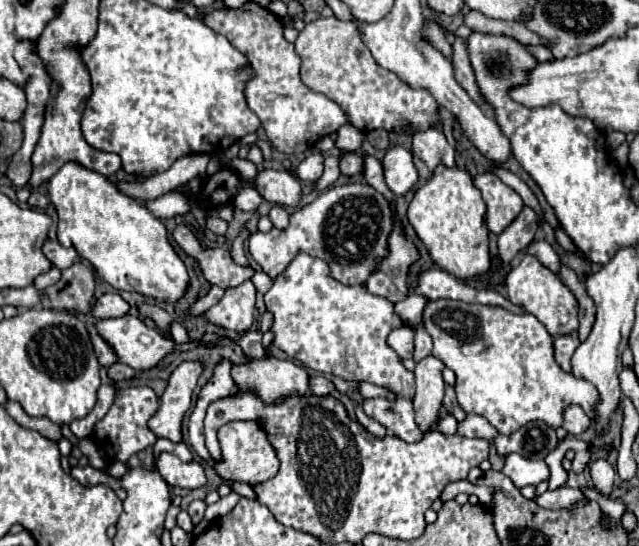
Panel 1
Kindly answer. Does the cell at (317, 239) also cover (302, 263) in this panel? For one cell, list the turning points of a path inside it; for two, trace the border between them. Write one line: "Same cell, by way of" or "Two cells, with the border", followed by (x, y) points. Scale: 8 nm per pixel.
Two cells, with the border (274, 279), (289, 266), (291, 260), (298, 253), (304, 252), (309, 254), (309, 256), (324, 260), (329, 265), (333, 278), (336, 278), (338, 281)

